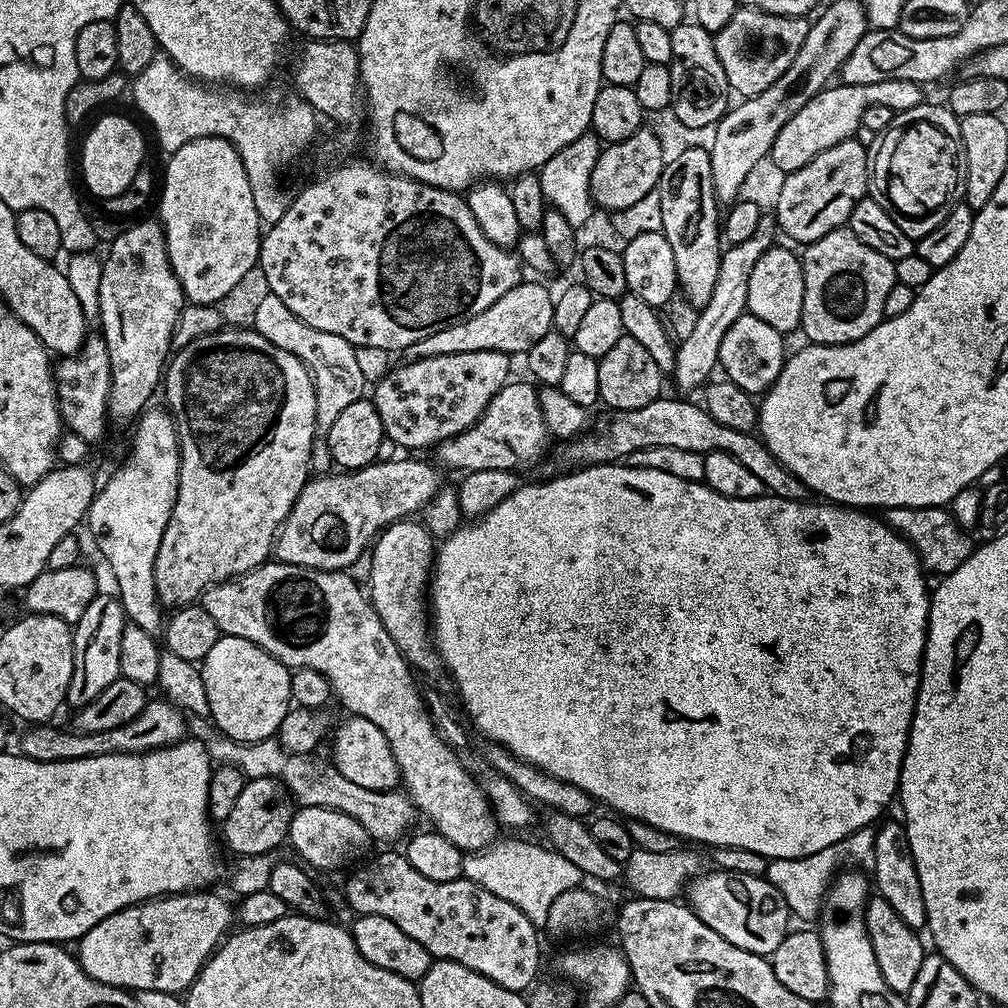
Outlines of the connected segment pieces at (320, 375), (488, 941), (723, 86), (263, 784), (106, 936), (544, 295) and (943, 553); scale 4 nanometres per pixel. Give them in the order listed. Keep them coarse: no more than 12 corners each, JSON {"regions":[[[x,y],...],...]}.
{"regions":[[[268,293],[252,326],[315,382],[326,434],[365,395],[355,345],[308,326]],[[384,852],[344,884],[436,960],[524,994],[540,935],[466,879]],[[671,29],[670,112],[711,129],[730,107],[713,33]],[[249,779],[224,840],[240,858],[288,840],[294,800],[280,781]],[[212,890],[131,904],[78,941],[90,978],[183,993],[234,924]],[[522,280],[493,306],[411,343],[405,361],[527,353],[552,327],[553,293]],[[944,506],[885,508],[884,523],[936,578],[974,541]]]}

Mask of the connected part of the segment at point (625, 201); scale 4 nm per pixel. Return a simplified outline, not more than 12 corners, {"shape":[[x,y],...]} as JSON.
{"shape":[[641,126],[594,162],[590,194],[615,214],[658,188],[666,155]]}

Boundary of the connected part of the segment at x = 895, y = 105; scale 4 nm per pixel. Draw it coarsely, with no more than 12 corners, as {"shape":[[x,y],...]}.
{"shape":[[891,80],[843,82],[810,98],[774,138],[780,174],[853,139],[866,106],[893,114],[925,89]]}

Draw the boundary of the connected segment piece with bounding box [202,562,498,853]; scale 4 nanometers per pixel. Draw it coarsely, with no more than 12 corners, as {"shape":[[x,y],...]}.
{"shape":[[265,562],[206,589],[223,635],[318,670],[386,734],[403,791],[465,853],[479,779],[344,570]]}

